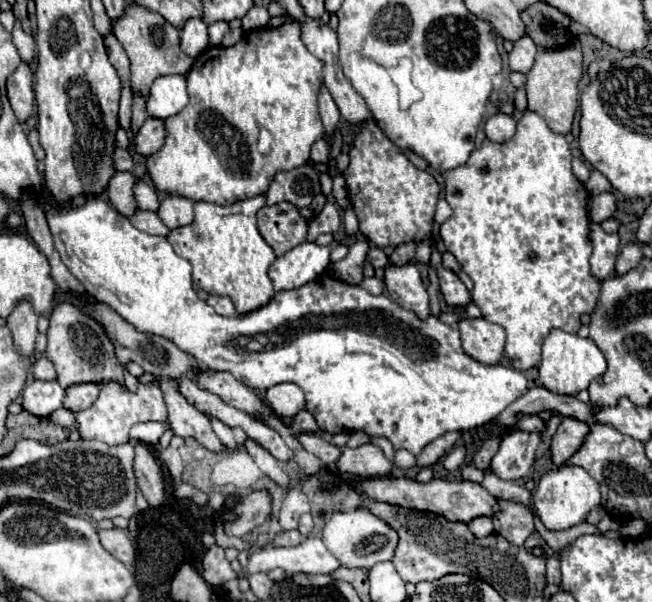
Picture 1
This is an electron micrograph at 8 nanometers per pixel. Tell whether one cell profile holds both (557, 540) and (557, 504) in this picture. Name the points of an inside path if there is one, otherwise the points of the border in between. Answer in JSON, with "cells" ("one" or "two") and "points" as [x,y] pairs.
{"cells":"two","points":[[535,515],[538,515],[542,523],[552,531],[563,531],[564,529],[570,529],[570,527],[578,523],[585,522]]}

